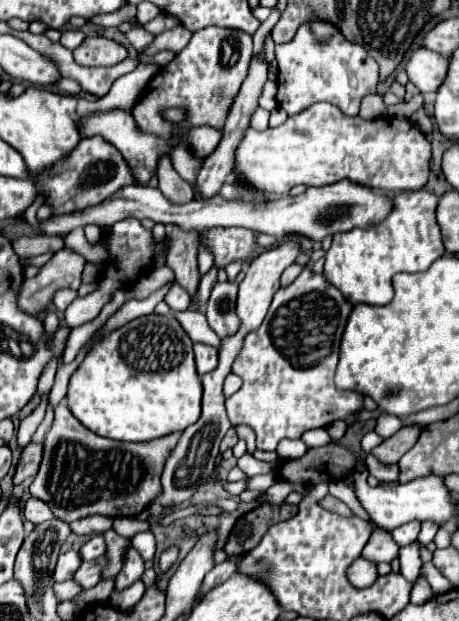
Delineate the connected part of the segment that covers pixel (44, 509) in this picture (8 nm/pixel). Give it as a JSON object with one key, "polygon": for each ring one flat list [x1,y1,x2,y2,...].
{"polygon":[[30,497,30,499,24,503,24,517,26,517,28,521,32,521,34,525,38,525,38,523,44,523,44,521,54,519,56,515,50,513,50,507,48,507,42,499]]}

